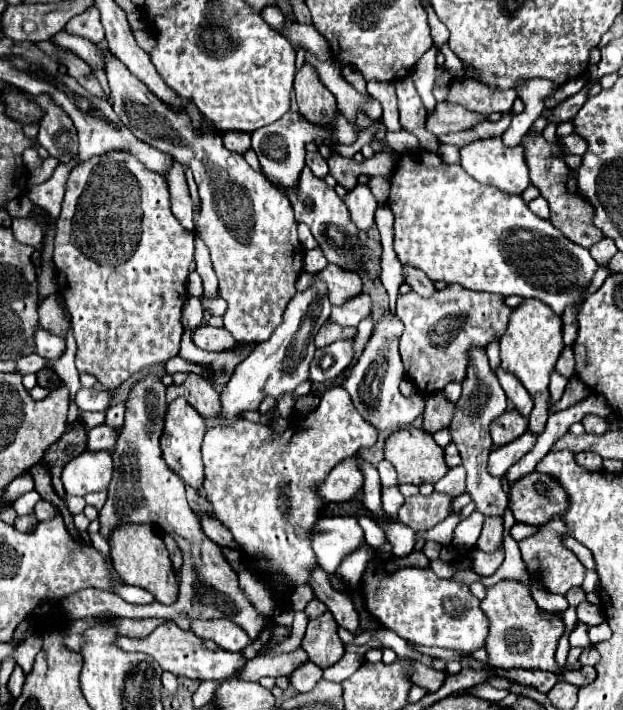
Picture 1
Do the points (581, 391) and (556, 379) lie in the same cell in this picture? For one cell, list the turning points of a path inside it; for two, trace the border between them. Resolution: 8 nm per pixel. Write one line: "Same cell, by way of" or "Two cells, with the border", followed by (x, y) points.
Two cells, with the border (551, 405), (554, 405), (557, 402), (559, 402), (559, 400), (561, 400), (563, 394), (565, 393), (565, 388), (569, 383), (569, 379)

